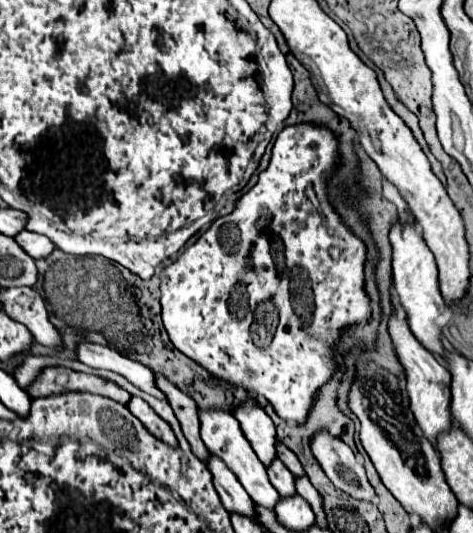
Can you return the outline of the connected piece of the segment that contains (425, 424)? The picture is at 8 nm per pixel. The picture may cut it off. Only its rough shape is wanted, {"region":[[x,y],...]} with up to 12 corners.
{"region":[[394,302],[388,332],[424,436],[448,430],[450,374]]}

